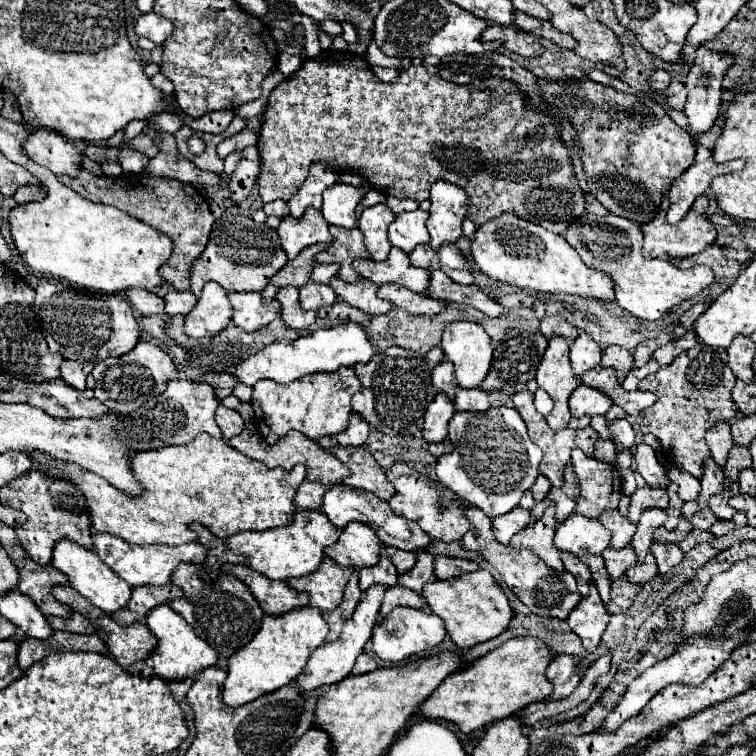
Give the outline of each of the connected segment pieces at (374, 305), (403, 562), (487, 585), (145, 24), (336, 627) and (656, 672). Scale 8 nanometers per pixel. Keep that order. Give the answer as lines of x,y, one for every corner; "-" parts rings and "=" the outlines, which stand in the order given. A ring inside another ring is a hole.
339,277
331,279
331,287
337,297
369,315
385,315
391,309
391,303
377,297
377,285
373,281
361,279
357,283
345,283
=
385,547
385,557
389,557
393,561
393,565
397,567
399,573
407,573
407,569
411,569
415,565
415,553
405,553
393,547
=
479,569
475,573
465,573
449,581
427,583
423,587
423,597
427,599
431,611
445,621
445,629
459,649
471,649
477,643
501,635
503,631
509,629
509,623
513,619
513,609
509,607
503,589
485,569
=
147,13
137,19
135,33
139,37
151,39
155,45
163,45
165,39
169,39
173,35
173,23
165,17
155,15
155,13
=
341,609
323,611
321,615
323,615
323,619
329,625
329,633
327,633
327,639
325,641
335,641
341,635
341,627
343,627
343,617
341,615
343,615
343,611
=
747,633
735,635
735,639
689,639
671,657
667,657
667,659
655,663
653,667
649,667
643,675
639,675
639,679
633,679
633,683
627,689
627,693
623,695
621,703
605,717
601,731
615,731
625,719
631,719
631,717
639,715
639,711
647,705
647,701
651,701
651,697
657,691
661,691
663,687
667,687
669,683
683,683
683,685
703,683
703,679
707,679
727,659
727,655
743,643
747,643

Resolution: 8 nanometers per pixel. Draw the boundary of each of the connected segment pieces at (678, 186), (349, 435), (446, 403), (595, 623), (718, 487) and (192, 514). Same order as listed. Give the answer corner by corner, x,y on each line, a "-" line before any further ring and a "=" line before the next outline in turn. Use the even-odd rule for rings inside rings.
711,157
705,159
703,163
693,163
681,177
677,177
669,189
669,201
671,209
667,213
669,223
679,223
687,211
691,209
693,201
703,195
713,177
725,171
741,170
744,167
744,161
735,159
723,163
715,163
=
353,413
349,419
349,427
337,435
337,441
341,447
349,447
349,445
359,447
365,445
367,435
369,435
369,423
361,415
=
439,393
425,413
425,425
423,425
423,439
427,443
441,443
447,437
447,423
453,417
455,409
447,395
=
593,597
581,599
567,619
573,633
577,633
587,651
595,651
601,643
601,635
609,623
609,613
605,605
=
709,459
709,461
705,463
705,475
703,475
703,479
701,479
701,495
699,495
697,503
705,507
705,503
709,501
711,495
723,491
723,487
725,487
723,483
725,483
723,469
717,467
717,463
713,463
713,459
=
201,433
187,445
133,453
131,469
135,479
145,487
145,493
129,497
105,483
103,477
87,473
73,463
53,461
43,453
29,457
51,477
67,479
85,493
95,531
111,533
139,545
183,545
195,541
195,531
189,529
191,523
205,525
221,539
241,531
267,531
289,525
297,511
293,497
307,471
303,465
295,465
291,471
267,469
263,463
229,447
223,439

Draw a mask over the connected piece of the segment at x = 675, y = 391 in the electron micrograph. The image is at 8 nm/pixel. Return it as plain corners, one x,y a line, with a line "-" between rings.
699,343
697,347
683,351
671,365
647,375
639,383
639,391
657,395
655,405
643,411
639,423
641,433
655,435
667,461
699,479
703,475
703,463
709,459
709,447
705,443
707,429
719,421
729,421
739,413
735,403
731,403
731,389
737,379
721,355
721,349

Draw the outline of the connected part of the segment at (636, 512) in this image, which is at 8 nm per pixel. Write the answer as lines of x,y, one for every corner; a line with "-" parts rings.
643,487
637,489
631,497
631,507
629,507
629,515
627,519
631,523
637,523
641,517
641,511
651,509
651,507
659,507
663,511
669,509
669,499
667,499
667,491
665,489
651,489
651,487

